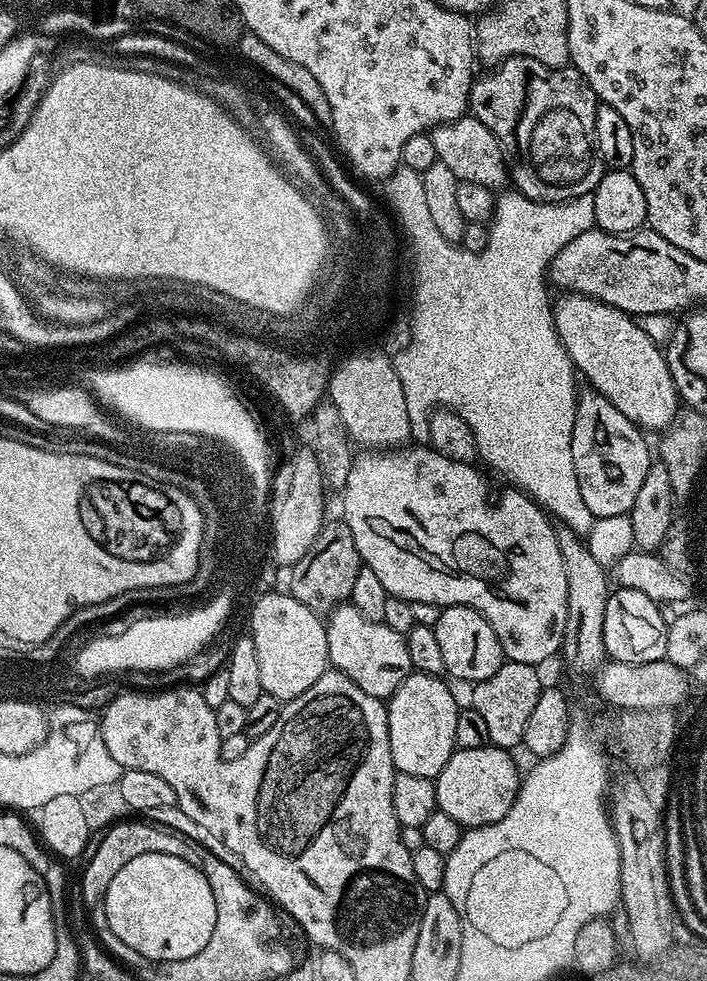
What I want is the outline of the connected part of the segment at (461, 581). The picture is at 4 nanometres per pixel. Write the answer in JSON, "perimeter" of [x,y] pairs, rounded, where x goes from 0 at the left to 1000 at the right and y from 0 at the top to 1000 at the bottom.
{"perimeter":[[[571,455],[564,459],[515,459],[511,460],[515,461],[511,465],[508,463],[499,468],[498,474],[495,475],[494,486],[489,487],[489,493],[484,501],[484,507],[487,507],[487,526],[484,526],[484,530],[485,533],[495,536],[495,540],[501,544],[501,557],[506,557],[506,565],[509,566],[513,578],[529,581],[529,586],[540,592],[540,597],[546,597],[550,608],[574,610],[583,614],[608,614],[610,616],[620,616],[624,618],[646,616],[648,618],[669,620],[672,624],[682,626],[682,630],[687,630],[687,634],[693,634],[699,646],[704,646],[704,654],[710,659],[713,668],[719,673],[738,675],[740,677],[768,678],[768,673],[775,673],[785,667],[785,665],[788,668],[788,666],[793,664],[798,655],[798,643],[801,642],[801,581],[795,581],[795,565],[789,561],[789,548],[786,547],[788,539],[785,537],[781,538],[782,531],[778,529],[775,523],[771,522],[757,510],[751,510],[748,506],[741,505],[740,502],[731,499],[728,496],[714,496],[714,502],[706,502],[704,498],[696,497],[694,491],[690,490],[676,478],[673,478],[673,475],[642,471],[636,467],[620,463],[610,455],[583,455],[588,457],[577,456],[579,455]]]}

